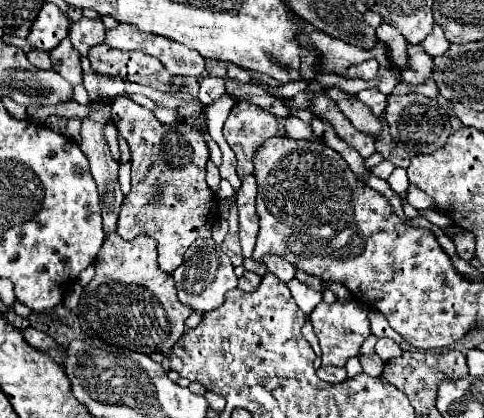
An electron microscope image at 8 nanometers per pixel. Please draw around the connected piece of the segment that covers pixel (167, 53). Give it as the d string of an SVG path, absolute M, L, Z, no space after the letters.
M119 24L117 28L113 28L109 32L111 32L109 46L113 46L113 48L117 48L117 34L133 34L131 38L139 38L139 46L143 46L143 50L147 50L147 46L149 46L151 56L157 56L163 62L163 66L171 66L171 74L199 76L205 70L205 58L201 58L201 54L197 54L197 52L189 50L187 46L177 44L169 38L161 38L155 34L141 34L139 30L133 30L133 26L125 26L125 24Z

